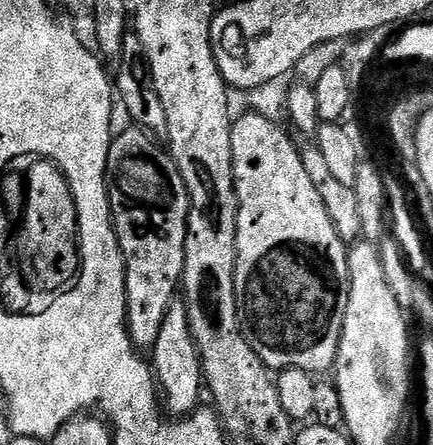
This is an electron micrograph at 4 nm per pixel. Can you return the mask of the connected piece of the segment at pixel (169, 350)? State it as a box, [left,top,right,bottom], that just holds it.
[152,301,204,417]

